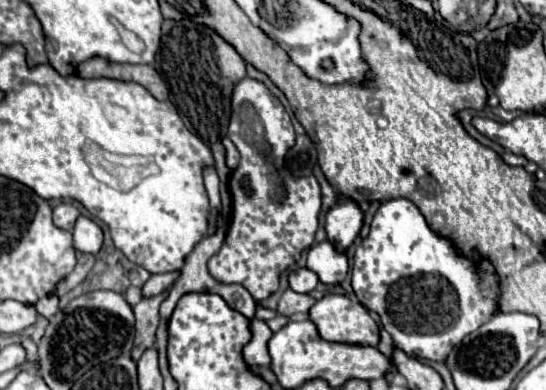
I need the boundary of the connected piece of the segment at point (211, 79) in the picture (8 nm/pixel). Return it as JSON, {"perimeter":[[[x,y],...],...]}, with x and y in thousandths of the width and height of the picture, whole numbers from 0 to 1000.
{"perimeter":[[[300,51],[297,62],[297,113],[286,138],[286,179],[300,200],[311,231],[311,262],[326,282],[341,328],[363,349],[392,400],[396,441],[403,451],[403,503],[407,503],[407,549],[414,579],[421,564],[421,492],[418,492],[418,446],[421,436],[410,421],[410,374],[407,354],[418,333],[421,308],[421,231],[425,215],[451,195],[451,164],[443,144],[399,92],[388,72],[366,67],[359,56],[315,56]]]}

